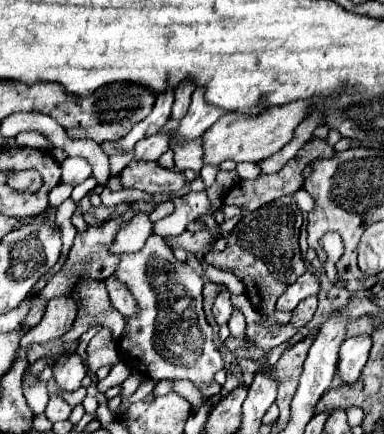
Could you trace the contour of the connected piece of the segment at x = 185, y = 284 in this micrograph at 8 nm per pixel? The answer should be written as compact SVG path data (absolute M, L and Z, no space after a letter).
M151 233L151 237L145 241L145 247L141 251L119 255L119 265L113 277L127 285L127 289L137 299L137 305L141 307L135 319L127 319L127 333L119 339L119 351L125 359L129 359L127 365L131 365L131 369L135 369L141 375L147 375L153 381L187 379L197 387L213 383L213 375L219 369L223 369L223 359L213 345L211 325L205 321L205 313L201 305L203 279L187 263L177 263L171 249L157 233Z

